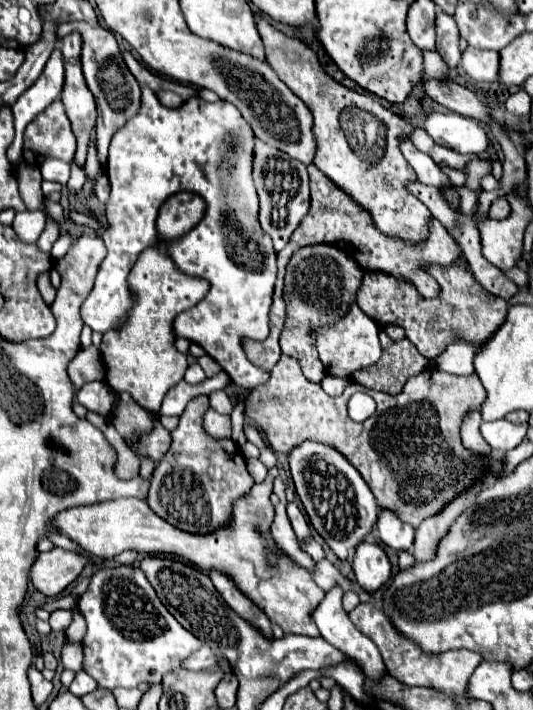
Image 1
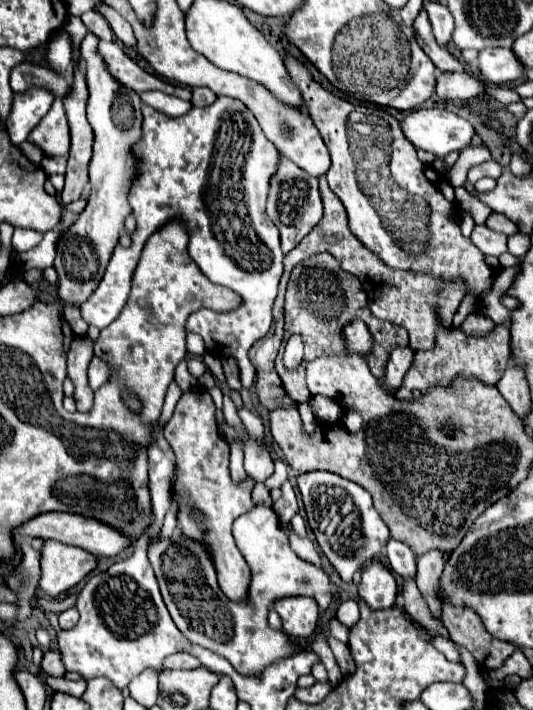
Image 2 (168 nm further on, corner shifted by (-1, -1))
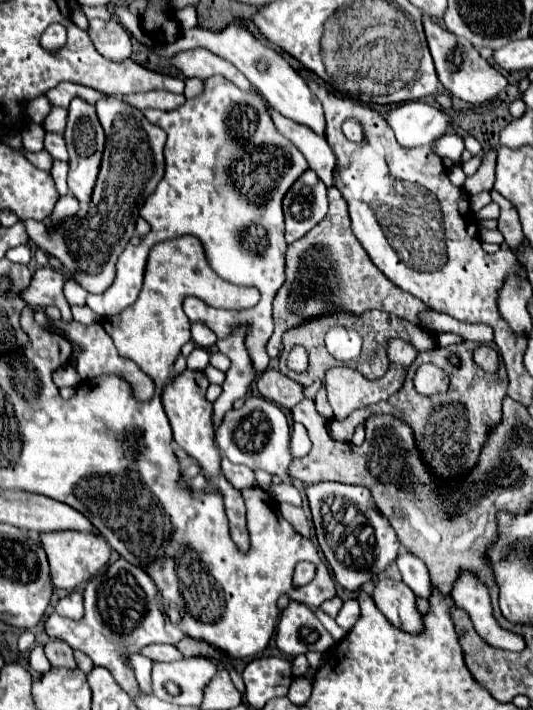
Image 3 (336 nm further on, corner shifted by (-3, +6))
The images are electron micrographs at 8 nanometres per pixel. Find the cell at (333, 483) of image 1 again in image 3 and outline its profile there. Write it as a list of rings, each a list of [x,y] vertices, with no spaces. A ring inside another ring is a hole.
[[[319,483],[307,487],[319,547],[329,561],[337,583],[349,591],[377,581],[399,555],[399,541],[385,517],[375,509],[369,489],[345,483]]]

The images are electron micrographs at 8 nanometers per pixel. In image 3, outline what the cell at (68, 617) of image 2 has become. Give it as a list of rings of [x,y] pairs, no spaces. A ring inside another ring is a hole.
[[[73,591],[73,593],[65,595],[63,599],[59,599],[55,609],[63,617],[79,621],[83,617],[83,591]]]

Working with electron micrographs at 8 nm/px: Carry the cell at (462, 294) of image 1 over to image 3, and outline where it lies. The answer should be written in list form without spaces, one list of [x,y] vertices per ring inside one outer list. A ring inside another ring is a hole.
[[[465,341],[461,345],[449,345],[443,349],[433,349],[427,353],[419,353],[419,357],[413,361],[411,371],[403,383],[403,387],[387,401],[359,409],[351,413],[345,421],[329,421],[329,433],[337,441],[351,441],[353,433],[359,425],[363,425],[369,415],[393,415],[407,423],[413,429],[415,445],[421,453],[421,459],[429,465],[433,475],[443,479],[459,479],[461,475],[473,471],[473,467],[479,461],[479,453],[487,443],[487,435],[501,423],[501,401],[507,391],[507,373],[505,365],[501,361],[497,373],[487,373],[481,367],[473,363],[473,349],[477,345],[471,341]],[[449,355],[459,357],[459,367],[449,363]],[[421,363],[433,363],[439,369],[443,369],[449,375],[449,389],[443,395],[419,395],[413,387],[413,371]]]

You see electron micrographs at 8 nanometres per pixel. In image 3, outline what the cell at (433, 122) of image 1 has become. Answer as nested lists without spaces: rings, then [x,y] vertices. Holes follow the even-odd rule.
[[[407,101],[393,107],[385,115],[385,121],[403,147],[427,145],[445,135],[451,125],[447,113],[421,101]]]

